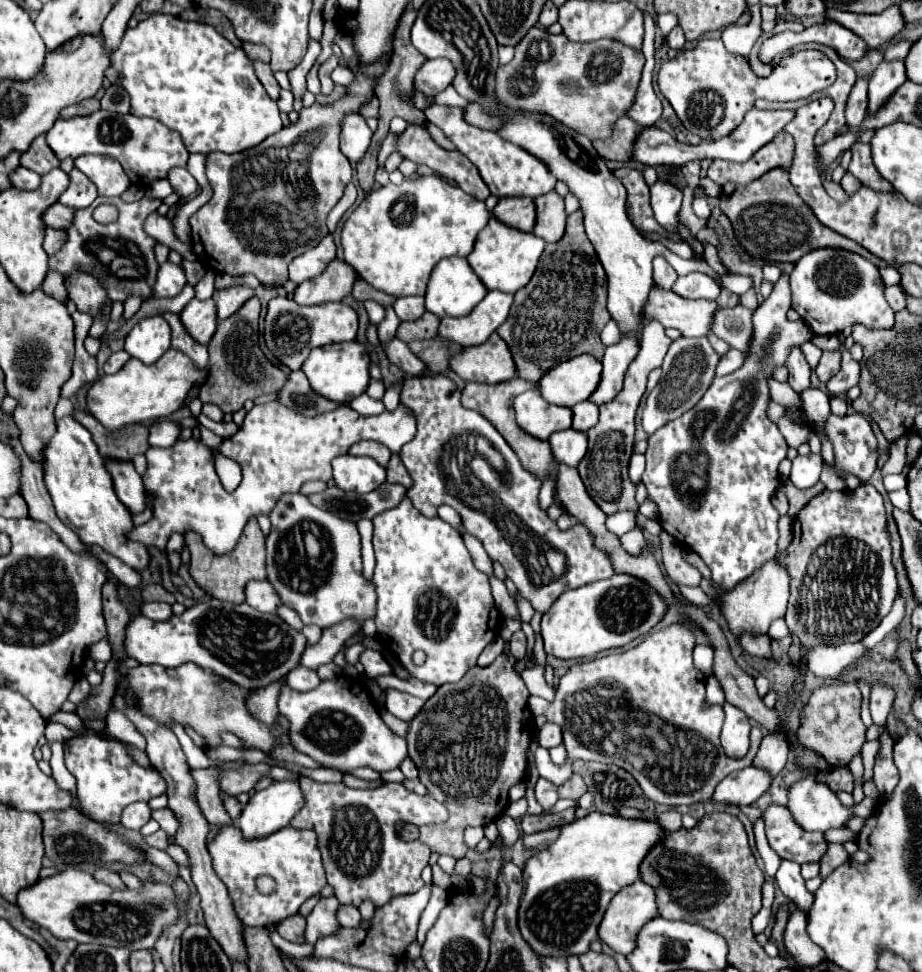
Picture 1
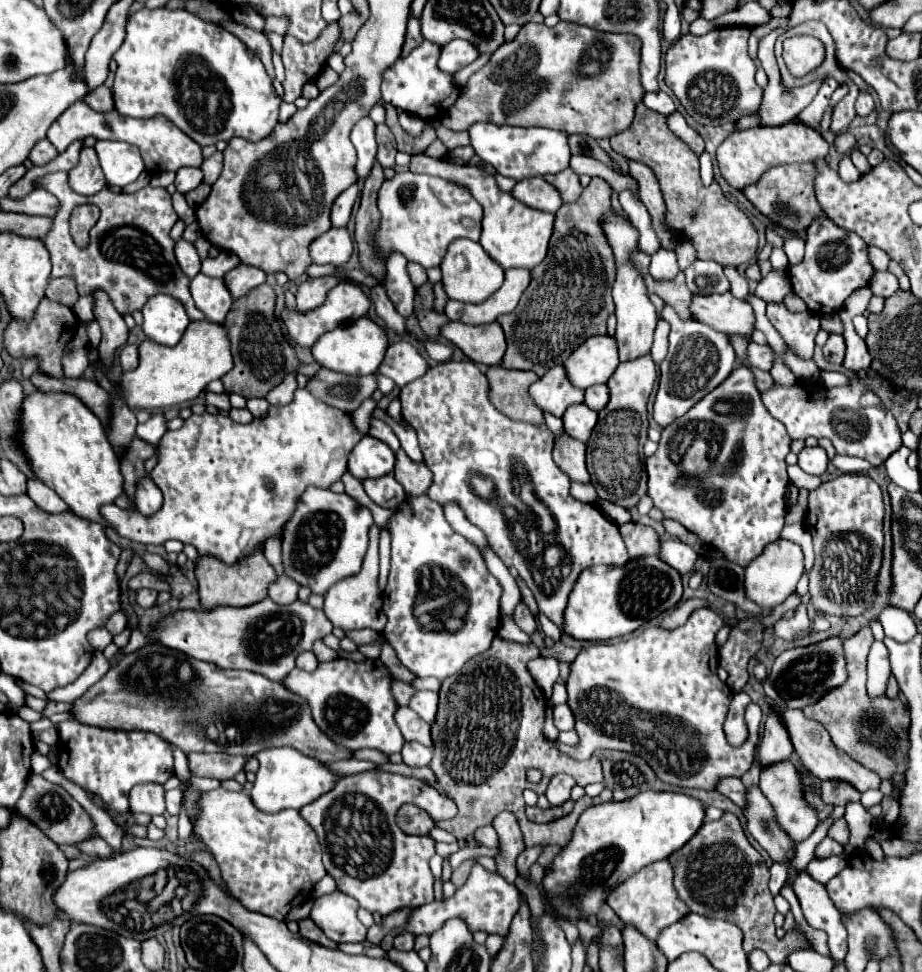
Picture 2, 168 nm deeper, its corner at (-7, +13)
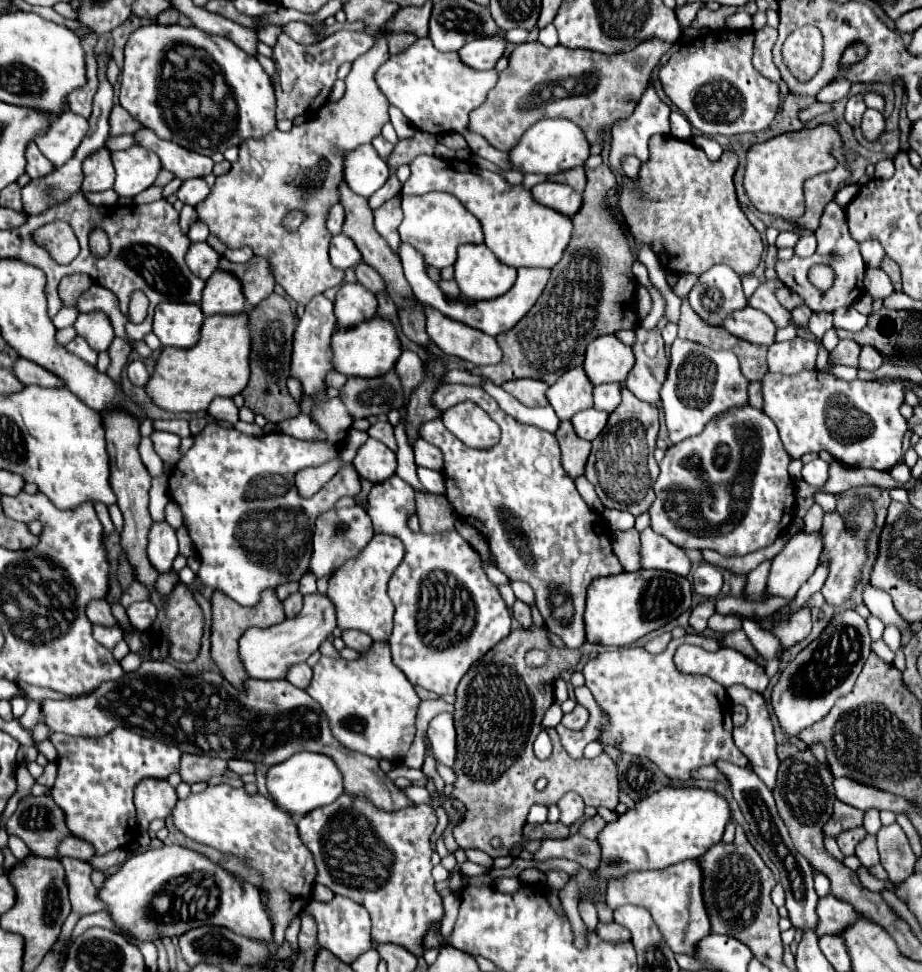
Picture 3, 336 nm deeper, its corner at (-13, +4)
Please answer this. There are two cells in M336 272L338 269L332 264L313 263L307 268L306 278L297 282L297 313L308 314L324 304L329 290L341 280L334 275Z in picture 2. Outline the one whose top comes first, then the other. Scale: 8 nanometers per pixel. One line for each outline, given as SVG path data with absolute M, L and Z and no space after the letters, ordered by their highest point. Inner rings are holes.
M311 264L309 268L307 268L306 277L314 277L314 278L320 278L320 276L330 276L334 275L336 272L338 272L338 269L336 266L331 265L319 265L319 264Z
M335 275L306 277L297 282L297 309L296 312L300 314L308 314L312 310L316 310L322 306L326 300L329 290L339 284L340 278Z

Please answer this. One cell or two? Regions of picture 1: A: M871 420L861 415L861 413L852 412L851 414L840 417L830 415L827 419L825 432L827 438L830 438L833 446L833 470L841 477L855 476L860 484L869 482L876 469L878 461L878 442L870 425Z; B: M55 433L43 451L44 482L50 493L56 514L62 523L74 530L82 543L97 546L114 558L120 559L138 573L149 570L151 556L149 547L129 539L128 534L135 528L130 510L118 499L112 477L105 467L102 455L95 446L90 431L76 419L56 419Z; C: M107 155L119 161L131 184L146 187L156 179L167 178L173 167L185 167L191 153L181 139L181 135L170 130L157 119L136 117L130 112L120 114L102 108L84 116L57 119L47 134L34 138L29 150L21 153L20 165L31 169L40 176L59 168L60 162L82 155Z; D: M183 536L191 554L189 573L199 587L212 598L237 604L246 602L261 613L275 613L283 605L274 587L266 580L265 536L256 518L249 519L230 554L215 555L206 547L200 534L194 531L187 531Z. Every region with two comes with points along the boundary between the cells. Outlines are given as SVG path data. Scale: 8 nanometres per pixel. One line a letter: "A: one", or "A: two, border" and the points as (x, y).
A: one
B: one
C: two, border (45, 134), (44, 137), (48, 146), (60, 161)
D: two, border (265, 580), (250, 579), (243, 586), (245, 601)

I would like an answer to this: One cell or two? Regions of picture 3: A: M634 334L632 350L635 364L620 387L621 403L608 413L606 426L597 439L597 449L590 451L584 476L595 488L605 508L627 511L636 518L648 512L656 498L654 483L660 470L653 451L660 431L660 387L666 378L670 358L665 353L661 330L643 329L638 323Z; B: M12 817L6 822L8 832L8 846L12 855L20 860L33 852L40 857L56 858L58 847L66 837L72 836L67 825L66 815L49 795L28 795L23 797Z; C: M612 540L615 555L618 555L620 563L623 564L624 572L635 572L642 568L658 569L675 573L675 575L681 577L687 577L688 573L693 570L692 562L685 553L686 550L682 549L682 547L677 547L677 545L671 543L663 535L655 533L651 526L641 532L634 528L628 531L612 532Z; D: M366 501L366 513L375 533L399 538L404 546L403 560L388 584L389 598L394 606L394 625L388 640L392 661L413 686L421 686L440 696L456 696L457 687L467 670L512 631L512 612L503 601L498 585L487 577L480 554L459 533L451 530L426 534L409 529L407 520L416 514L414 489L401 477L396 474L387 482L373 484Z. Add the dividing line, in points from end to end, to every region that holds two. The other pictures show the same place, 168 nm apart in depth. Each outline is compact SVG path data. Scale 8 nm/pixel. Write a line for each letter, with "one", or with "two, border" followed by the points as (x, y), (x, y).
A: two, border (623, 384), (637, 397), (652, 403), (657, 408)
B: two, border (9, 834), (16, 834), (30, 851)
C: two, border (640, 532), (639, 546), (641, 548), (640, 561), (642, 567)
D: one

